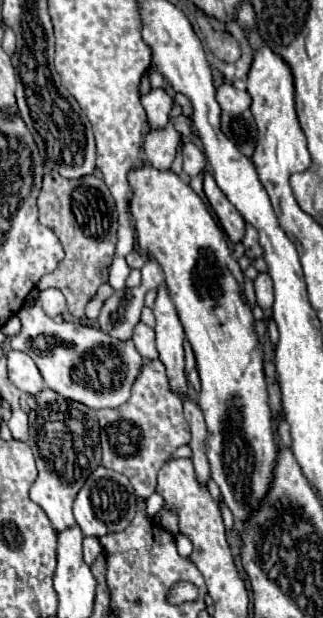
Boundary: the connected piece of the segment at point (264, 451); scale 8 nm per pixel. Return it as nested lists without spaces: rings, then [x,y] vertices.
[[[151,165],[135,167],[129,171],[129,185],[133,189],[129,209],[135,219],[139,247],[149,257],[155,257],[163,267],[167,291],[175,303],[179,321],[185,329],[187,341],[191,343],[197,359],[197,371],[201,377],[199,407],[207,423],[207,459],[211,465],[211,477],[217,481],[223,501],[231,509],[235,521],[241,523],[249,519],[253,509],[259,507],[261,499],[271,487],[273,465],[277,459],[277,445],[273,441],[271,411],[267,403],[267,381],[263,369],[265,351],[253,327],[255,319],[251,307],[245,303],[243,295],[245,275],[237,259],[231,257],[225,233],[213,221],[205,203],[173,171],[161,173]]]

